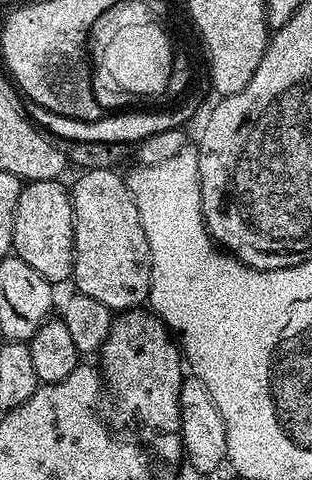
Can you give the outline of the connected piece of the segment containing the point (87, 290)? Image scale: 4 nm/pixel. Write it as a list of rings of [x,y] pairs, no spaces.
[[[94,169],[93,171],[80,171],[77,174],[76,184],[71,184],[70,194],[72,208],[74,209],[74,269],[72,270],[71,282],[76,283],[75,290],[86,297],[94,297],[94,301],[102,301],[112,312],[131,311],[139,308],[145,302],[150,293],[150,281],[152,280],[152,258],[150,257],[150,245],[146,241],[146,233],[142,229],[142,221],[138,217],[138,205],[136,198],[130,193],[128,180],[116,169]]]

